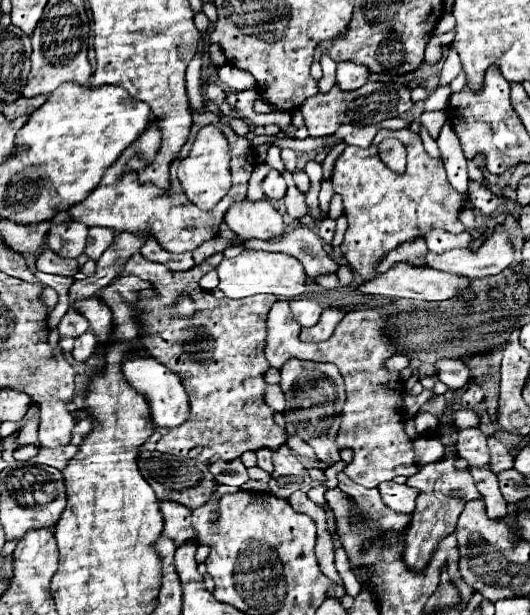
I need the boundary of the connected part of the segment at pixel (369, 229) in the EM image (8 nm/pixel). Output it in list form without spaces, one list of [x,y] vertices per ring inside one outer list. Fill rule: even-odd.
[[[381,129],[369,149],[347,145],[335,163],[331,183],[335,193],[343,197],[343,213],[349,227],[341,251],[351,269],[363,277],[358,284],[372,280],[387,253],[409,239],[425,235],[437,227],[449,233],[465,231],[459,221],[459,211],[465,207],[467,197],[449,185],[441,159],[431,159],[423,149],[421,137],[409,129]],[[385,137],[397,137],[405,145],[409,153],[405,175],[395,175],[385,167],[385,163],[381,163],[375,147],[379,139]]]

